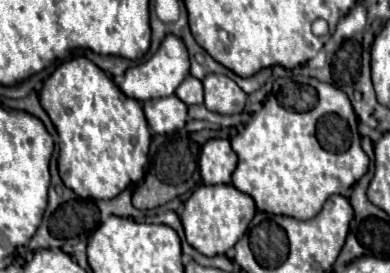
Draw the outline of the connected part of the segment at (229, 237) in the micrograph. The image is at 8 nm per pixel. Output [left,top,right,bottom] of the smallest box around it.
[180,184,256,256]

